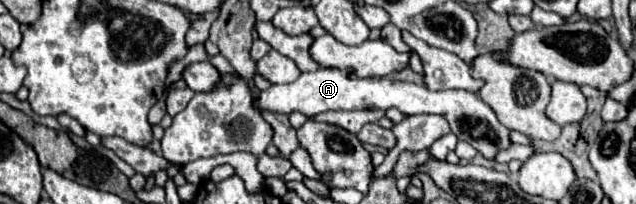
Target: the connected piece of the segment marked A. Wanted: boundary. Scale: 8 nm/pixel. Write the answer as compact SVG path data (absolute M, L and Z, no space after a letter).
M321 67L311 73L301 73L301 77L287 85L271 85L261 97L255 101L259 109L267 109L273 113L293 113L299 111L307 117L325 111L339 111L339 109L389 109L397 107L403 115L443 115L451 131L459 137L459 141L467 141L473 145L483 157L495 159L497 151L509 147L509 131L503 127L495 115L495 111L479 99L479 95L469 91L431 91L425 85L405 83L395 77L353 77L351 69L333 69Z

